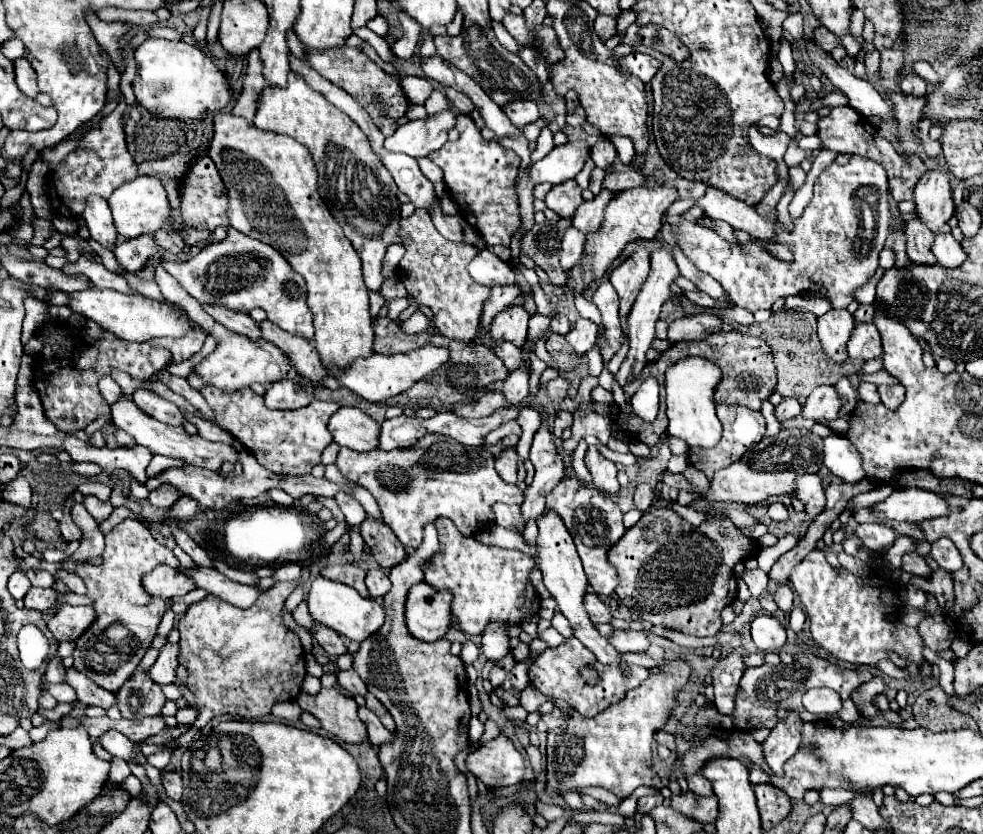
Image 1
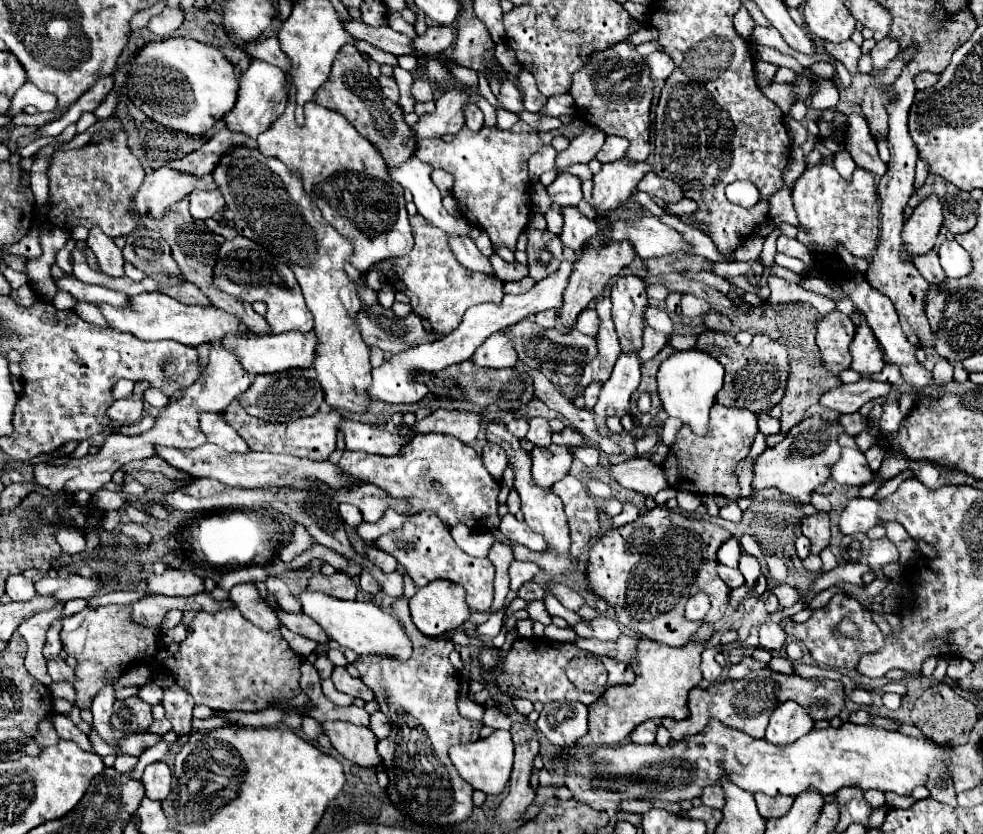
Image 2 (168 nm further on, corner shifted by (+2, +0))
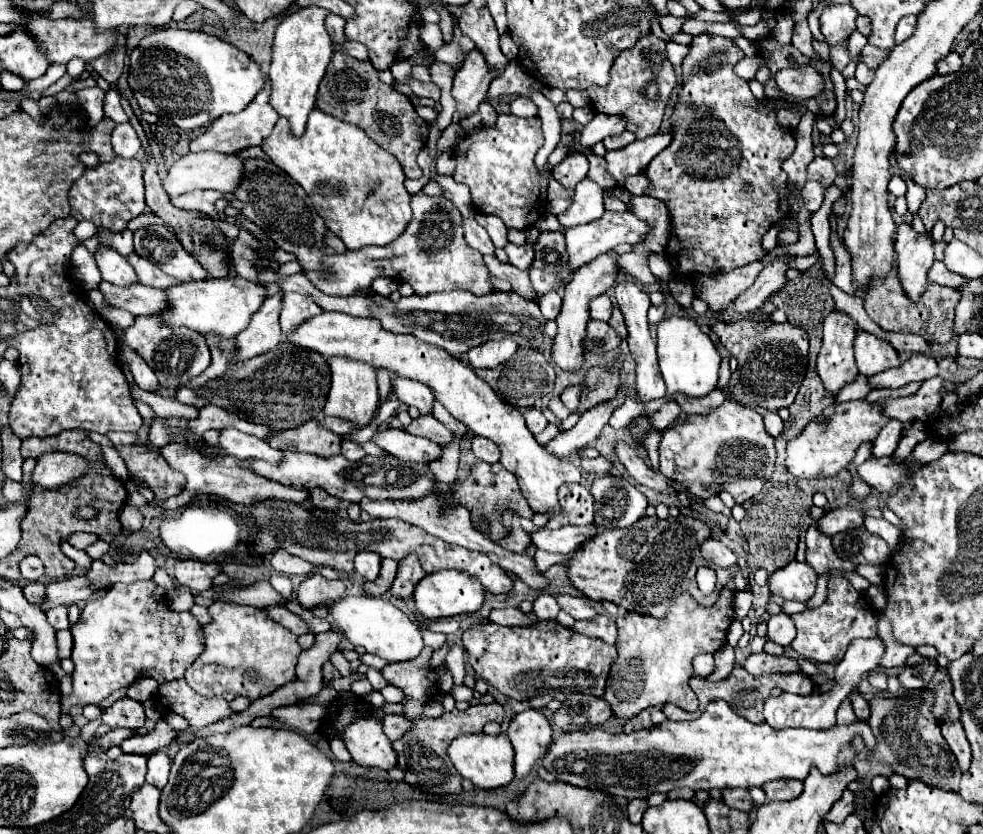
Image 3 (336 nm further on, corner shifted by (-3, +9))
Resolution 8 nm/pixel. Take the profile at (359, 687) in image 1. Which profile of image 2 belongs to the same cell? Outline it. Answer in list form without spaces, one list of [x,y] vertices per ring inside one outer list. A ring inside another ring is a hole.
[[[336,667],[334,673],[332,673],[332,681],[334,681],[336,689],[342,691],[342,693],[348,693],[352,697],[360,697],[364,701],[372,701],[374,699],[374,693],[360,679],[350,677],[346,667]]]

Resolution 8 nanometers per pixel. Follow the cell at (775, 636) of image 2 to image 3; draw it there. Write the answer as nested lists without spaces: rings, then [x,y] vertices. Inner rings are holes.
[[[779,614],[779,616],[771,616],[767,620],[767,638],[773,640],[775,644],[781,644],[781,646],[789,646],[795,638],[795,626],[793,626],[793,620],[787,616],[787,614]]]

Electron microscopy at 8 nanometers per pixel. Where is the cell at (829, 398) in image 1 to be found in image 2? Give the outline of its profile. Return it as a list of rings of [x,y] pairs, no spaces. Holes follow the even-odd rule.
[[[862,377],[858,383],[840,385],[838,389],[824,393],[824,397],[820,397],[820,405],[836,409],[840,413],[854,413],[864,403],[888,395],[888,391],[890,391],[888,383],[880,383],[880,381]]]

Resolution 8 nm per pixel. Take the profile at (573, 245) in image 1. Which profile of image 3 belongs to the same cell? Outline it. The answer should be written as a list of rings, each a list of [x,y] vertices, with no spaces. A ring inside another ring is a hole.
[[[585,178],[575,188],[573,204],[563,214],[559,214],[557,220],[563,228],[571,228],[599,220],[603,212],[603,190],[591,178]]]

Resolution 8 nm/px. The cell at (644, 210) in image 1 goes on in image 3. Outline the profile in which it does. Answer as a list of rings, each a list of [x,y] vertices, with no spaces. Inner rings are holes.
[[[607,252],[595,258],[593,262],[581,266],[577,272],[573,272],[569,284],[565,286],[563,292],[563,308],[557,316],[557,336],[553,344],[553,360],[559,368],[563,370],[577,370],[583,364],[583,346],[581,340],[585,336],[585,326],[589,322],[589,302],[591,298],[605,294],[609,288],[613,288],[617,274],[619,274],[619,264],[617,264],[617,252]]]

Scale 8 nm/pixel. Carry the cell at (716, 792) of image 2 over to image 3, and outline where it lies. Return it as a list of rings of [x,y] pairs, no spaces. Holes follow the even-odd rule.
[[[725,788],[723,790],[723,802],[729,806],[729,808],[737,808],[737,810],[743,810],[743,812],[753,812],[753,800],[749,796],[747,790],[743,788]]]

